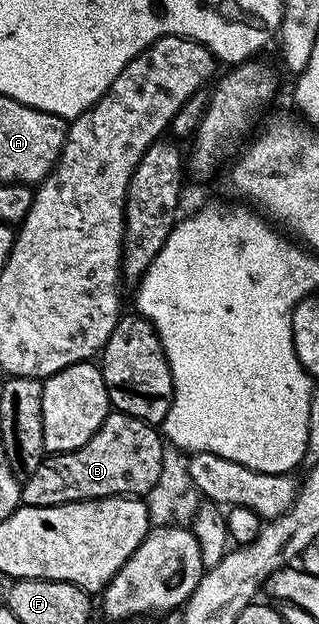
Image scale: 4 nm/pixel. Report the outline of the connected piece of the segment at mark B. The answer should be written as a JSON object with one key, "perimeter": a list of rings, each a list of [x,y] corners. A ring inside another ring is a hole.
{"perimeter":[[[111,412],[100,424],[100,428],[92,436],[92,440],[88,440],[88,444],[63,454],[52,454],[42,459],[42,463],[36,468],[36,472],[32,472],[21,483],[21,505],[56,506],[99,498],[146,496],[160,478],[163,443],[163,437],[155,427],[127,414]]]}

